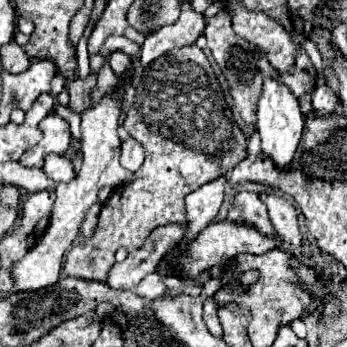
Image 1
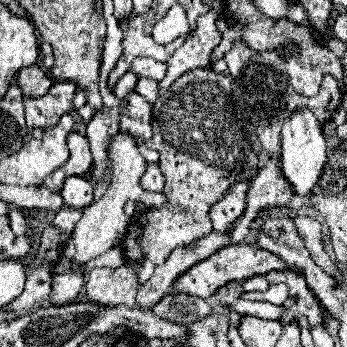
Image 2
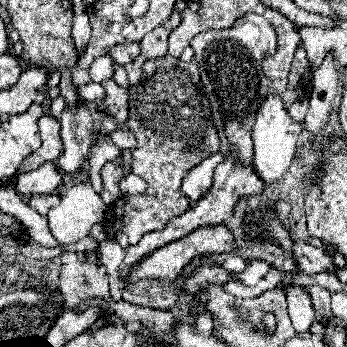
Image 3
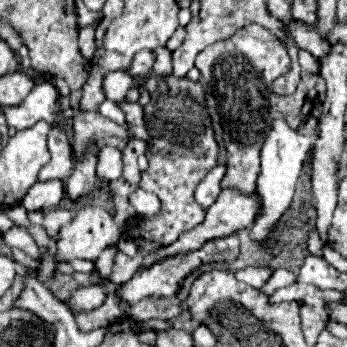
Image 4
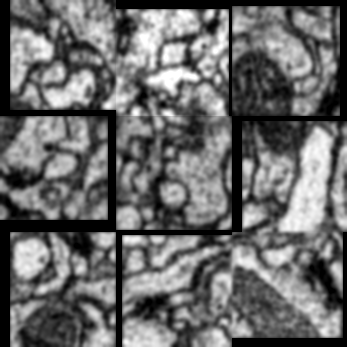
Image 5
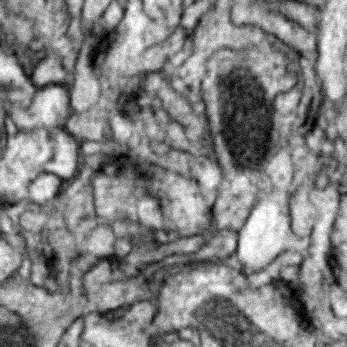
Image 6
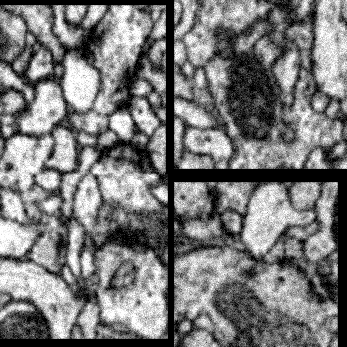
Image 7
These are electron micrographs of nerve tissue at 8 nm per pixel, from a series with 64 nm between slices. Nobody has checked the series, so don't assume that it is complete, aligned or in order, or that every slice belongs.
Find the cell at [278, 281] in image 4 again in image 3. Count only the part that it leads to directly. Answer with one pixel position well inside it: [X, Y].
[257, 271]

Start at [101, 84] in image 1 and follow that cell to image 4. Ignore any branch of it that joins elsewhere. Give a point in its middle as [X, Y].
[135, 115]

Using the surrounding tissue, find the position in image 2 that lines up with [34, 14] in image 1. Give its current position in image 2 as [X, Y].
[52, 34]

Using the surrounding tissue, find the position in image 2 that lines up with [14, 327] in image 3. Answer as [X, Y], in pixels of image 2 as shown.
[40, 341]

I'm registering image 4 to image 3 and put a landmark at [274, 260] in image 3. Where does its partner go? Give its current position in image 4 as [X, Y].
[281, 274]

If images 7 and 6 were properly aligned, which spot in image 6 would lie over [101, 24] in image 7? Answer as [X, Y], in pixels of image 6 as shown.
[114, 34]

